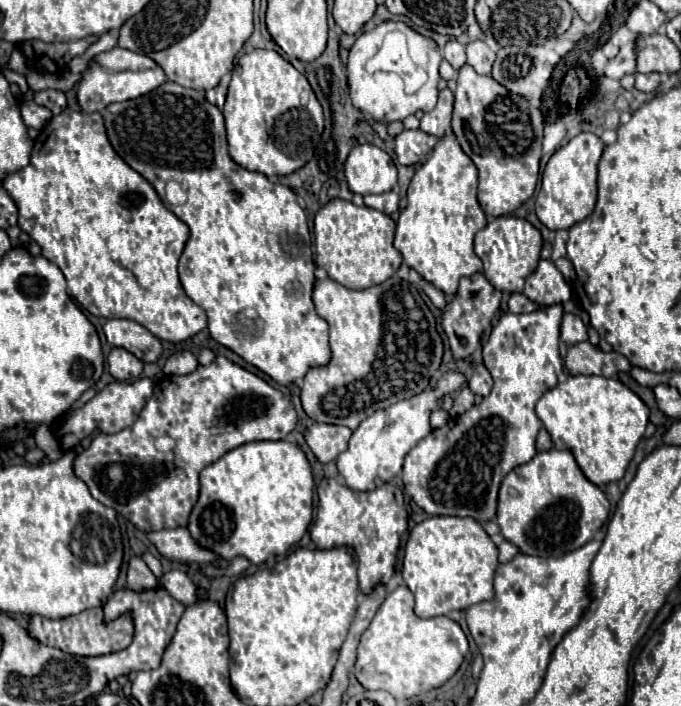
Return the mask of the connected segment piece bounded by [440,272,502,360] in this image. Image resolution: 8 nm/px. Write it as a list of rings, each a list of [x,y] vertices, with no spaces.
[[[482,272],[460,278],[460,286],[458,286],[456,294],[444,306],[442,316],[440,316],[442,318],[442,330],[448,336],[454,360],[466,360],[476,350],[476,346],[480,344],[482,332],[486,330],[486,324],[490,324],[490,320],[494,318],[494,314],[496,314],[496,310],[500,306],[500,298],[502,298],[502,292],[496,290],[486,280],[486,276]]]

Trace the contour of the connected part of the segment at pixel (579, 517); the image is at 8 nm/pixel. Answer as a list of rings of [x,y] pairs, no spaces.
[[[568,450],[538,452],[530,462],[514,468],[502,480],[498,492],[496,518],[500,534],[528,556],[556,558],[582,548],[604,526],[608,514],[610,504],[604,492],[582,474]]]

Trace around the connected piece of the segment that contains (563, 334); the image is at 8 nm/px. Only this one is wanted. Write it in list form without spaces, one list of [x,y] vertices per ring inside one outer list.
[[[564,314],[562,326],[560,326],[560,340],[564,344],[570,344],[570,346],[588,340],[588,330],[586,330],[584,322],[580,320],[580,316]]]

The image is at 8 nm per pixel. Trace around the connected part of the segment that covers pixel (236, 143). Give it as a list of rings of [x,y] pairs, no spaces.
[[[252,50],[240,56],[222,114],[232,160],[266,176],[284,176],[302,168],[312,158],[324,130],[322,108],[308,80],[274,50]]]

